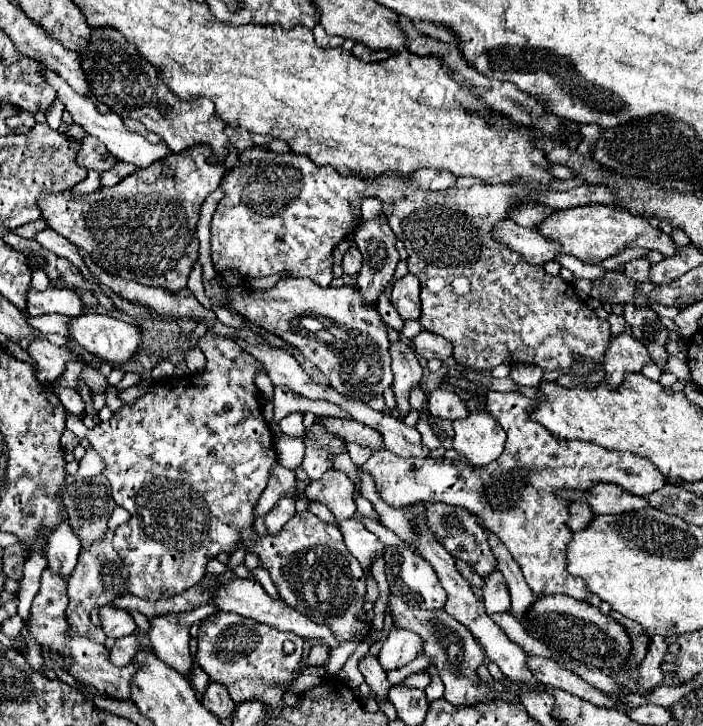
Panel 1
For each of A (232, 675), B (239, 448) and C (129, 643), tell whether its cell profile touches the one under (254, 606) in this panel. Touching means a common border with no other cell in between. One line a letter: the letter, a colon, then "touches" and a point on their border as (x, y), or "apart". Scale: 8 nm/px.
A: touches (262, 622)
B: touches (311, 618)
C: apart

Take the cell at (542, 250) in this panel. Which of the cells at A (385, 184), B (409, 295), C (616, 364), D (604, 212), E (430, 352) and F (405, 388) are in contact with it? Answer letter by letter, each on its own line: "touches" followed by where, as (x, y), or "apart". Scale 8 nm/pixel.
A: touches (509, 246)
B: apart
C: apart
D: touches (549, 238)
E: apart
F: apart

